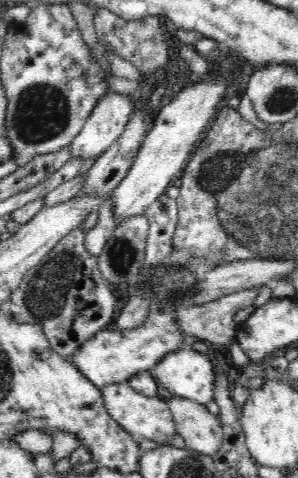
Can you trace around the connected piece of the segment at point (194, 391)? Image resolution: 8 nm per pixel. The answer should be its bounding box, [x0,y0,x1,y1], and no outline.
[150,350,214,405]

